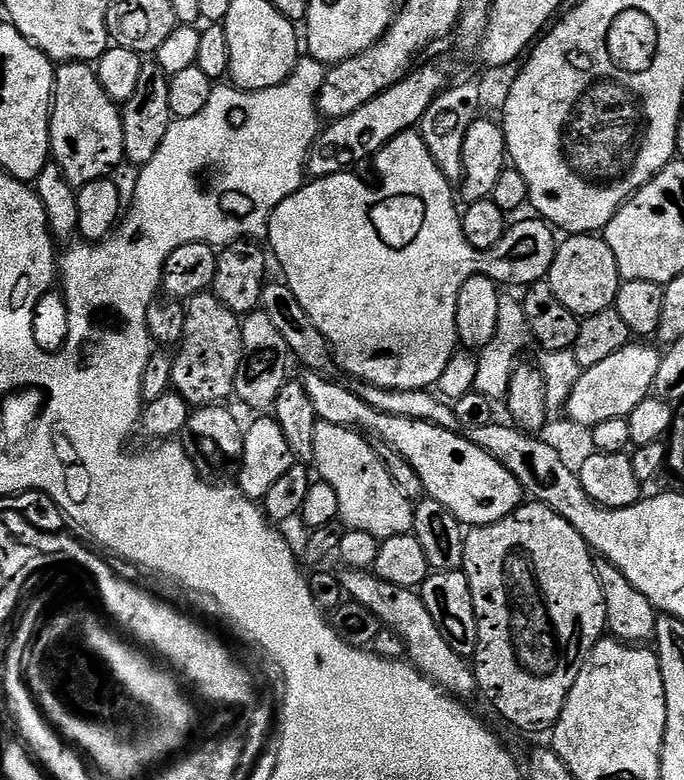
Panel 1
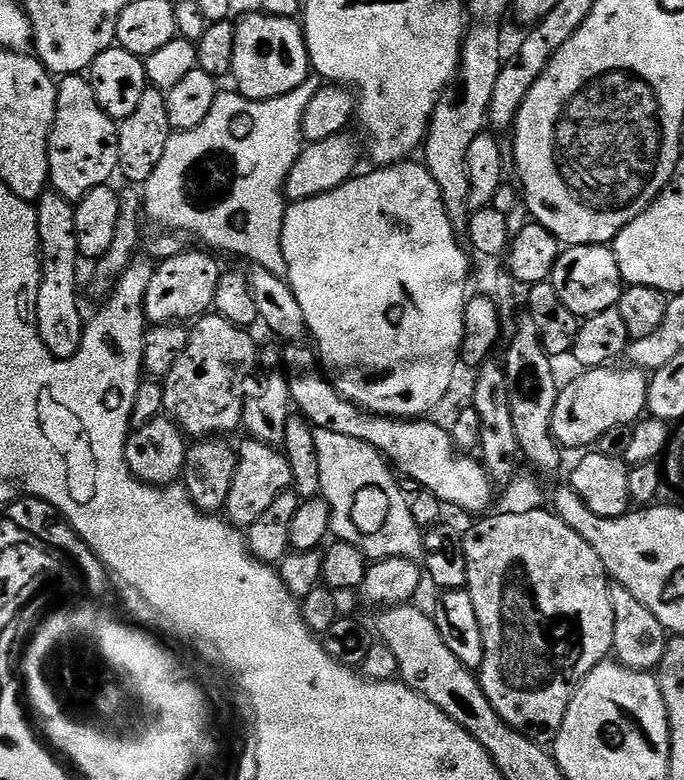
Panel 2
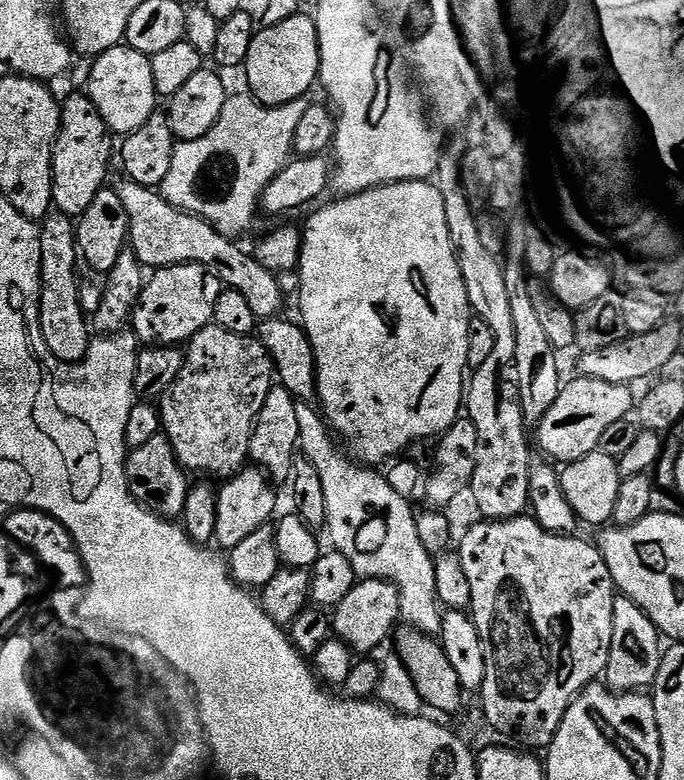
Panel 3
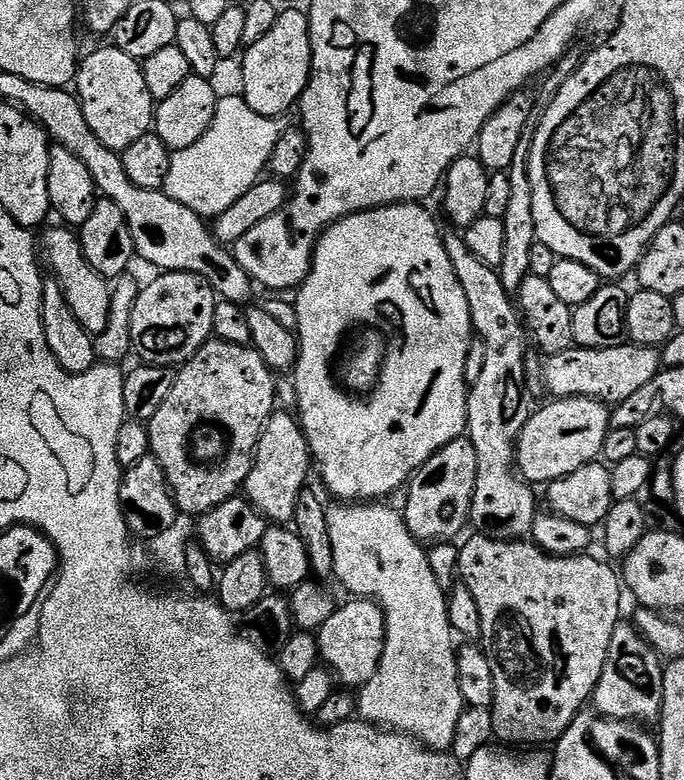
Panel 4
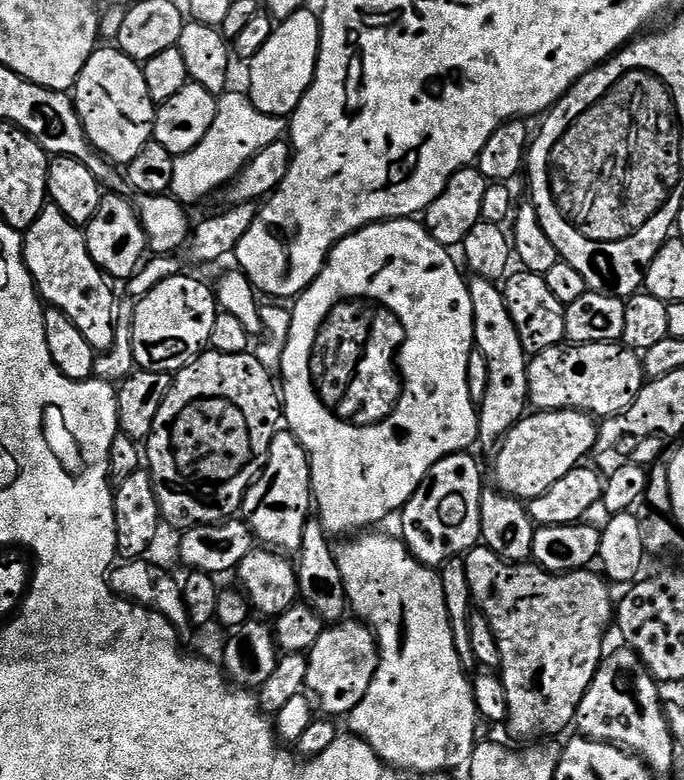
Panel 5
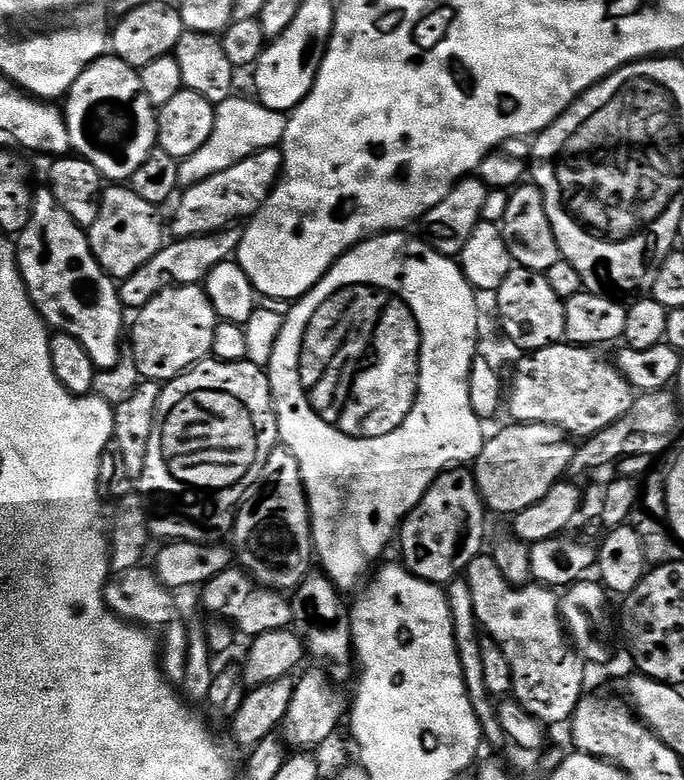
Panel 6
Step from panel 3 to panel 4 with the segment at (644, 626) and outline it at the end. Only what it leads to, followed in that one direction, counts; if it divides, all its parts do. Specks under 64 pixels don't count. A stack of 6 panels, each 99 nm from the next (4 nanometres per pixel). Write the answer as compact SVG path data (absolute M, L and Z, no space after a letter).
M635 623L616 624L614 638L610 638L610 650L606 654L602 678L598 678L598 686L592 694L591 703L595 711L612 720L659 721L664 697L664 669L660 653L655 652L648 639L637 630Z

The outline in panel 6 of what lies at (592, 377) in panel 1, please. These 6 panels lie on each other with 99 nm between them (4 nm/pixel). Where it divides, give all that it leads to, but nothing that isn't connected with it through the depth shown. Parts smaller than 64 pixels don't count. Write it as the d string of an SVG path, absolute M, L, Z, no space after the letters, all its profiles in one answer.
M515 422L509 425L497 436L489 435L485 439L484 449L474 462L474 475L487 511L501 512L507 518L512 518L528 507L547 501L552 490L557 487L556 479L560 471L564 472L569 463L570 452L564 448L547 448L540 444L539 438L532 436L531 427Z

